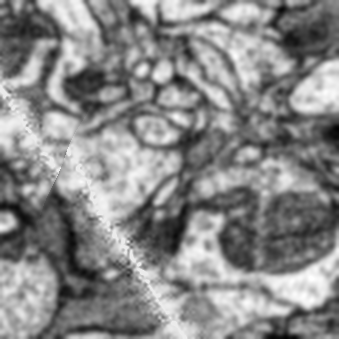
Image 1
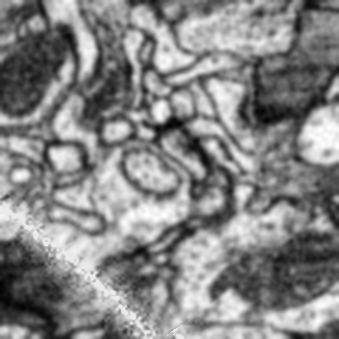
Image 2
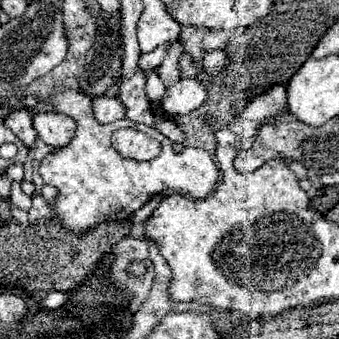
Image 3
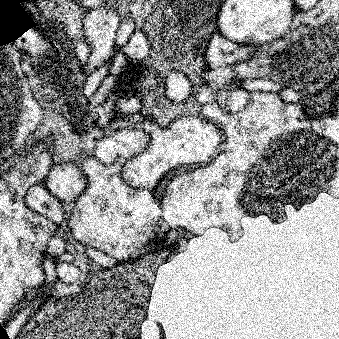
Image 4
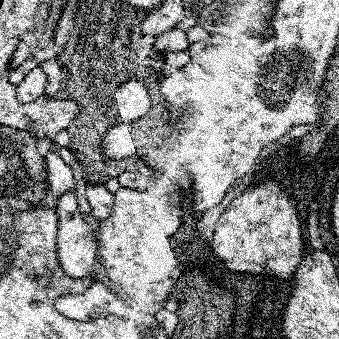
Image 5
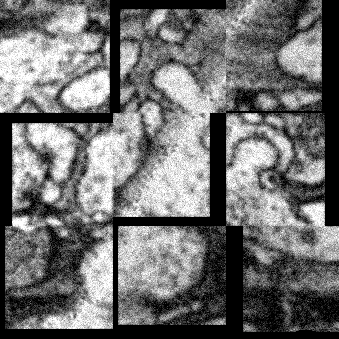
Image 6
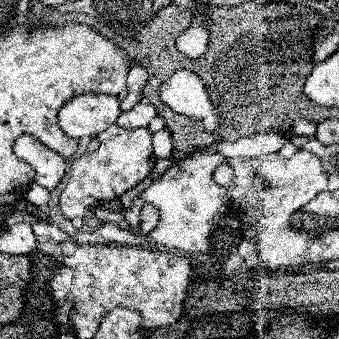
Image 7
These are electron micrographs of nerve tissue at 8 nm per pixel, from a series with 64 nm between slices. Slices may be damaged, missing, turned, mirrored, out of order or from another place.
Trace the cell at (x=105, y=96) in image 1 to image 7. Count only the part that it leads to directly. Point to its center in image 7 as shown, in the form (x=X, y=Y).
(x=139, y=117)

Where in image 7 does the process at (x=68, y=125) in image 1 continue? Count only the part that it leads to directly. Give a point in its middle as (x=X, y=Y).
(x=86, y=115)

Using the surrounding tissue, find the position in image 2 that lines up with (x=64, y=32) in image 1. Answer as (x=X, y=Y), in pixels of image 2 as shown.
(x=73, y=59)

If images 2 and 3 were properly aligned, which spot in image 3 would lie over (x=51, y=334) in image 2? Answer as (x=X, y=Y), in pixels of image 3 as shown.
(x=41, y=297)

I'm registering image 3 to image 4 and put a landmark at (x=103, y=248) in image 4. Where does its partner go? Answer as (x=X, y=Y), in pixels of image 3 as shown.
(x=63, y=197)

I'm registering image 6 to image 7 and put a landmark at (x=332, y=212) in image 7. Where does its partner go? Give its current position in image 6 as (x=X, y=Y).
(x=304, y=189)

